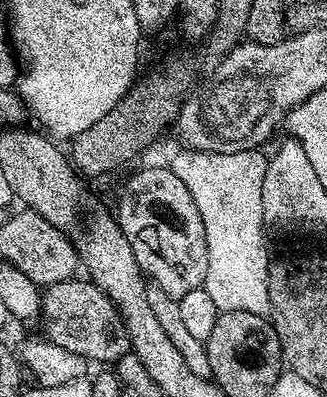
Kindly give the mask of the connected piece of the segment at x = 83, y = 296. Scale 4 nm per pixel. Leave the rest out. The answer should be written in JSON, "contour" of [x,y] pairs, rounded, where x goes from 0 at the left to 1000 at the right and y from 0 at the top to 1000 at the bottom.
{"contour":[[[220,700],[190,705],[153,718],[125,746],[125,806],[144,814],[144,846],[159,869],[217,884],[229,894],[254,897],[269,912],[287,907],[318,907],[318,919],[349,919],[355,907],[398,879],[401,864],[388,849],[388,834],[376,819],[370,791],[346,771],[346,761],[303,728],[294,715],[281,715],[275,703]]]}

